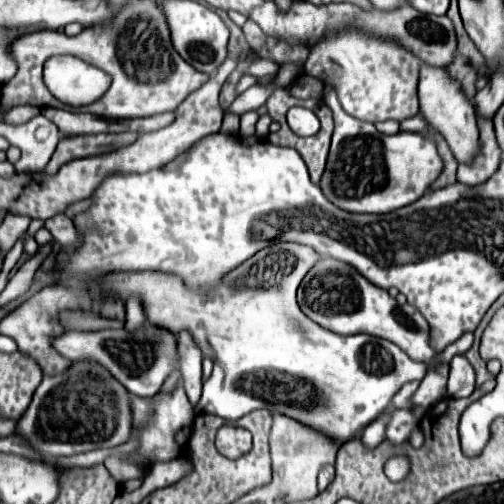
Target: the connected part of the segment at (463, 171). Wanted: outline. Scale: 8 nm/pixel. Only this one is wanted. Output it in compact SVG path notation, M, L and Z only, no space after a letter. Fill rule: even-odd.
M478 118L478 128L480 128L480 154L474 158L472 164L458 166L458 174L456 174L456 180L468 186L486 182L498 170L500 154L502 154L494 138L492 120Z

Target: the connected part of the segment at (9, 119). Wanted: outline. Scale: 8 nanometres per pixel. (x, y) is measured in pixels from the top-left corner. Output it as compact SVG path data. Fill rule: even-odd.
M24 104L24 106L16 106L16 108L8 110L4 122L6 122L6 124L14 124L14 126L18 126L18 124L24 124L24 122L28 122L30 118L38 116L38 114L40 114L40 108Z

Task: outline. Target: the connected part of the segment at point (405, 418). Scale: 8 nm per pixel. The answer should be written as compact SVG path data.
M394 410L390 424L386 428L386 440L392 444L400 444L408 440L414 428L416 428L416 416L412 410Z

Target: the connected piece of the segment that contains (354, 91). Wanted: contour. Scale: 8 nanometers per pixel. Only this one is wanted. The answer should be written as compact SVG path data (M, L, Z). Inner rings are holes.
M360 30L328 34L310 46L310 58L304 72L320 78L336 90L342 108L366 122L396 120L402 122L418 114L418 70L420 60L400 48L396 42L368 36Z

